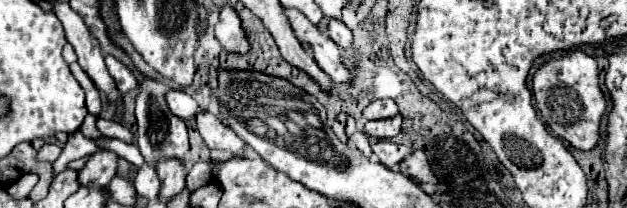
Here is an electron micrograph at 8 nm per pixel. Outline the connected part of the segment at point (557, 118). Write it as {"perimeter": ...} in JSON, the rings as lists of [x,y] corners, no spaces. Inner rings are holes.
{"perimeter":[[[568,51],[562,57],[548,59],[534,73],[532,91],[542,121],[556,137],[582,151],[590,151],[598,143],[600,119],[606,111],[606,101],[598,87],[598,67],[592,57],[582,51]]]}

